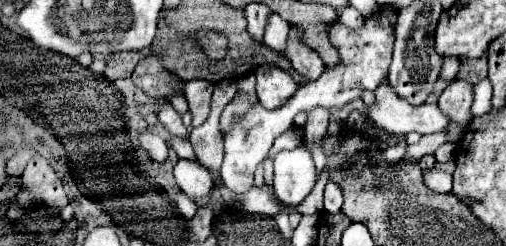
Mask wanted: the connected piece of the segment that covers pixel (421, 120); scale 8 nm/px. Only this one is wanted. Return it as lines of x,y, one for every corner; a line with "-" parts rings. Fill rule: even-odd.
385,78
385,84
381,84
381,88
377,88
375,92
375,102
371,106
365,106
367,112
361,114
359,110
353,110
347,118
347,126
351,130
359,130
365,124
377,124
379,128
383,128
385,132
397,132
397,134
409,134
409,132
419,132
419,134
433,134
433,132
441,132
443,128
447,128
449,120
447,116
443,116
437,108
437,104
421,104
421,106
413,106
409,104
405,98
397,96
391,88
389,88
389,80

